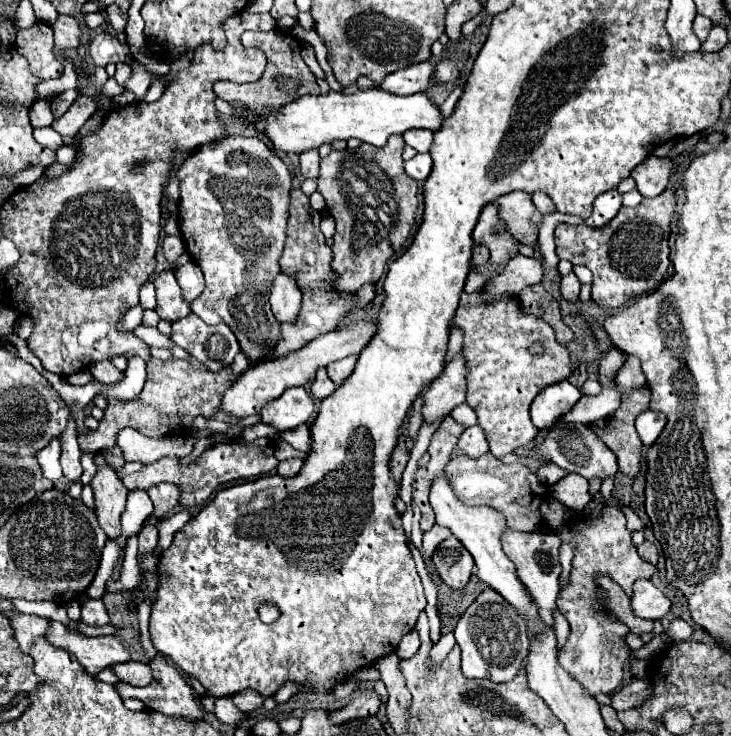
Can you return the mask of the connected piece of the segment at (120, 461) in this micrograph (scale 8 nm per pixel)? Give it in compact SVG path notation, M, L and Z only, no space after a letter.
M117 445L110 449L104 450L102 452L102 455L116 472L122 470L125 464L125 460L122 456L122 452L120 448Z

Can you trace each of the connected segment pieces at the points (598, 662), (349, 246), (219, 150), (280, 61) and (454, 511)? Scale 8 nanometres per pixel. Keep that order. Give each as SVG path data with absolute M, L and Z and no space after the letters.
M622 504L606 506L602 518L592 526L588 526L584 518L570 520L558 530L558 534L562 540L576 542L570 578L560 588L560 596L558 596L558 610L570 624L568 644L560 652L558 662L592 696L598 692L612 694L620 686L624 668L630 662L630 648L624 644L624 636L628 634L628 628L620 622L614 622L604 612L604 598L600 594L602 590L596 586L596 576L598 574L610 576L630 596L632 584L640 578L652 576L656 572L656 566L642 560L636 548L632 546L632 534L626 528Z
M390 136L384 148L360 144L356 152L342 150L328 154L320 162L318 192L326 200L328 212L336 220L332 246L332 272L338 278L338 292L356 292L366 282L378 282L386 264L400 252L418 208L418 184L404 172L402 136Z
M228 136L218 142L196 148L176 170L180 180L178 228L188 244L188 254L200 264L206 288L192 302L192 312L206 324L228 324L236 334L242 350L250 358L266 356L280 338L280 322L274 318L268 302L272 280L280 274L280 254L286 240L286 220L290 204L292 178L288 166L260 140Z
M278 28L270 30L270 32L246 31L241 35L240 40L244 47L260 48L266 54L266 58L268 58L266 70L260 76L260 80L252 82L252 84L234 84L228 80L216 82L214 84L216 96L220 96L226 102L240 100L256 112L266 112L268 108L280 108L280 106L284 106L304 94L320 94L320 86L316 84L316 76L310 72L310 68L306 66L306 62L300 56L300 50L302 50L300 40L294 38L292 32L278 30Z
M442 474L442 478L436 478L434 484L432 484L432 490L430 490L430 506L434 508L436 522L438 522L440 526L450 528L452 534L454 534L454 536L464 544L464 548L472 554L472 558L474 558L474 562L476 562L476 576L478 576L482 582L486 582L488 586L492 586L498 594L502 594L502 596L520 612L520 616L526 620L530 632L540 632L540 630L542 630L542 622L538 620L536 606L532 604L532 600L528 600L528 592L524 590L524 586L522 586L520 580L516 578L514 564L508 560L508 556L504 554L502 544L500 544L500 536L502 536L504 530L506 530L504 516L502 516L500 512L496 512L494 508L490 508L490 506L476 506L476 508L464 506L464 504L454 496L452 486L450 486L450 482L446 480L444 474Z

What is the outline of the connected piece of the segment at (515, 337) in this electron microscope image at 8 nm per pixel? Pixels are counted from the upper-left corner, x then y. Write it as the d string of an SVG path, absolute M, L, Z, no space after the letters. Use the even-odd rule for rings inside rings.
M484 290L474 292L474 294L462 294L460 306L456 310L456 316L452 320L452 328L460 328L464 334L464 346L462 346L462 356L466 360L466 404L476 412L478 416L478 426L484 430L486 440L490 444L490 452L500 458L504 454L514 452L518 446L528 444L534 438L534 424L530 422L530 404L536 398L536 394L556 382L562 382L570 378L572 368L570 368L570 356L564 344L556 342L554 330L540 318L528 316L522 308L516 296L498 296L492 298ZM534 342L542 342L546 352L542 356L532 356L528 352L528 346Z

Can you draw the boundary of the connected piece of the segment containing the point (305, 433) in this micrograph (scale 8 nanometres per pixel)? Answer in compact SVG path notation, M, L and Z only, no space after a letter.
M302 424L300 428L294 428L292 432L280 432L278 436L274 436L274 442L284 440L290 446L294 446L300 452L308 452L310 450L310 426Z

